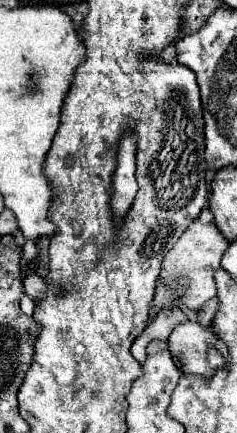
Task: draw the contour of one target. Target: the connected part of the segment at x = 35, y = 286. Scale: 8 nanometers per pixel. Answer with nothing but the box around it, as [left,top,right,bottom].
[21,274,47,300]

